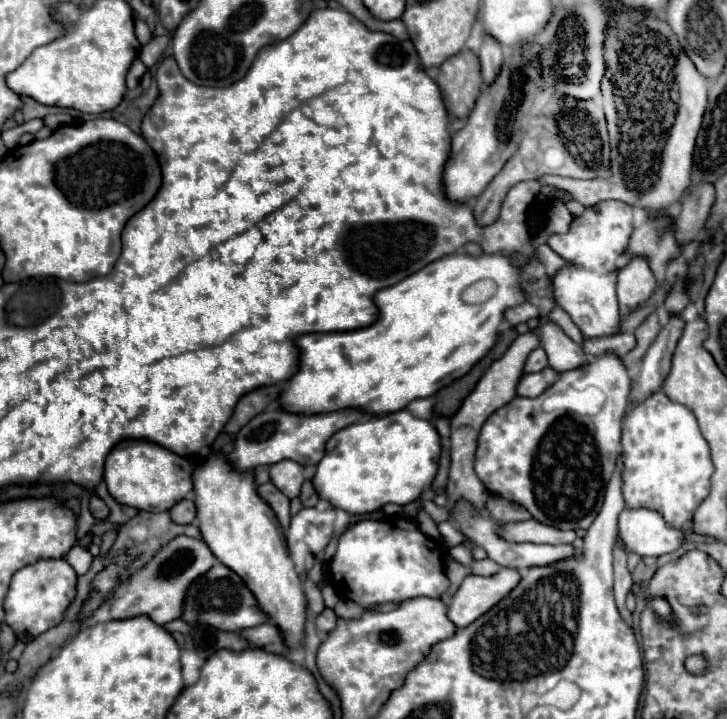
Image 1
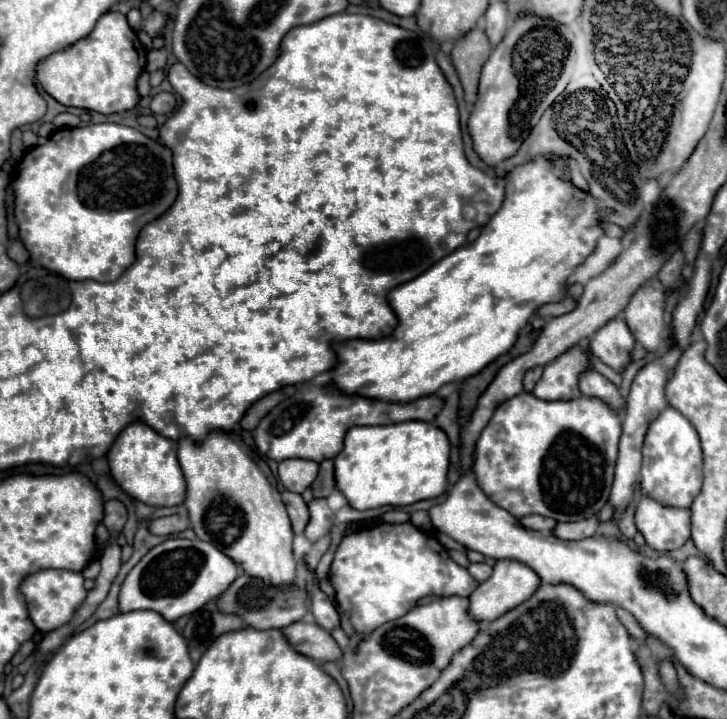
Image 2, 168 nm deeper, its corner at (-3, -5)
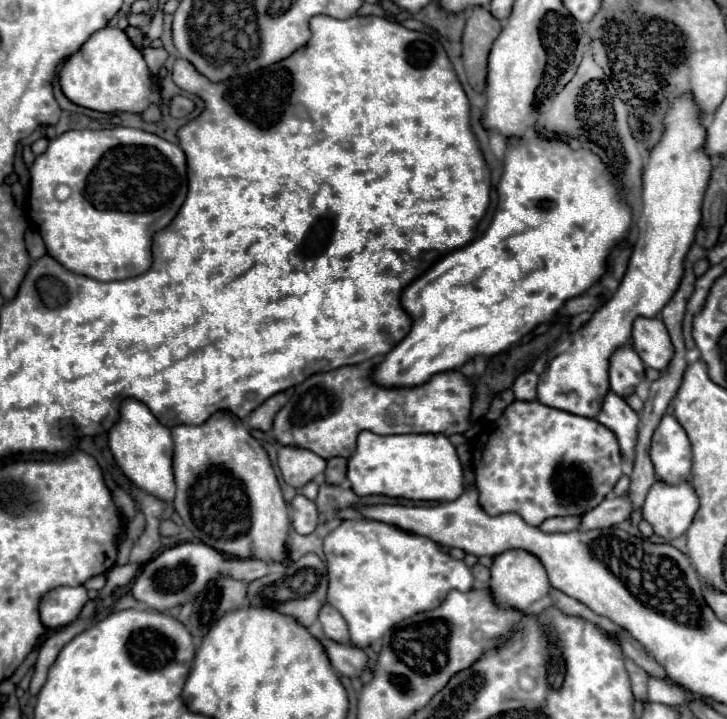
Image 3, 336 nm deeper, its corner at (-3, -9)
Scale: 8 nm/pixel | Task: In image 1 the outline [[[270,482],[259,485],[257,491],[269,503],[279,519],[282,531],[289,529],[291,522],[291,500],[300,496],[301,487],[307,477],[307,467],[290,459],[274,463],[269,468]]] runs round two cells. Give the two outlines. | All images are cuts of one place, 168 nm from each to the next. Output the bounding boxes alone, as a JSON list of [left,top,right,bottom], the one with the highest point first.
[[269,459,307,499],[257,482,291,531]]

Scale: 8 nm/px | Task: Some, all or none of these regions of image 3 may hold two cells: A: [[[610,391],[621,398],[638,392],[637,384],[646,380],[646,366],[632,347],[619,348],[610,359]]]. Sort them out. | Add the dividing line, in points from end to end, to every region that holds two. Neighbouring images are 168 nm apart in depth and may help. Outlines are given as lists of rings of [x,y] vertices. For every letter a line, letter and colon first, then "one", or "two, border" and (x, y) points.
A: one

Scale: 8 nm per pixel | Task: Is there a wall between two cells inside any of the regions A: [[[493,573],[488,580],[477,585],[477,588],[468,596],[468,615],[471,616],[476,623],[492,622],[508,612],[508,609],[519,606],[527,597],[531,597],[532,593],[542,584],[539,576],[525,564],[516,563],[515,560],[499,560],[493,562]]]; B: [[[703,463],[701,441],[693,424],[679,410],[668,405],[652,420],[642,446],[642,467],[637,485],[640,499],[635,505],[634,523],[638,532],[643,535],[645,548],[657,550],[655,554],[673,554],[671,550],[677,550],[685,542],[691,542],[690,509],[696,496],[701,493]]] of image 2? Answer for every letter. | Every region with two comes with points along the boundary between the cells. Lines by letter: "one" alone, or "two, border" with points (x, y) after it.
A: one
B: two, border (640, 497), (650, 497), (670, 507), (689, 509)

